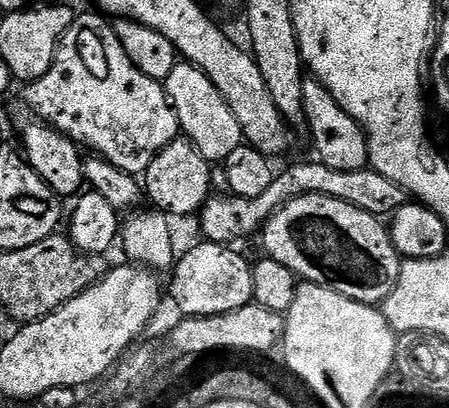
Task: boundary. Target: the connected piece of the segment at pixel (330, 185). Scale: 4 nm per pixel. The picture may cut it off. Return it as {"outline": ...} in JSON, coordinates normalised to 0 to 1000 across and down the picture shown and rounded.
{"outline":[[[710,397],[650,402],[635,422],[617,419],[608,429],[601,458],[584,475],[575,475],[575,485],[539,485],[514,475],[465,478],[441,522],[445,569],[454,576],[448,581],[468,598],[523,600],[528,596],[523,588],[535,588],[541,578],[561,578],[568,569],[572,576],[590,544],[621,510],[637,505],[637,495],[686,475],[753,485],[762,495],[780,495],[780,505],[797,505],[797,515],[815,515],[829,529],[849,534],[884,520],[913,490],[909,473],[895,466],[895,456],[886,456],[886,446],[851,436],[851,426],[842,426],[824,407],[806,417],[735,417],[735,407]]]}

